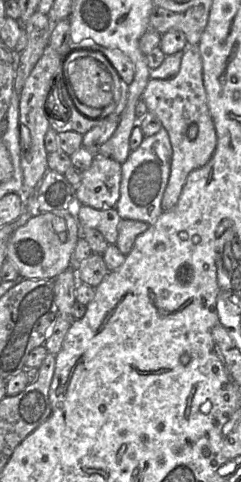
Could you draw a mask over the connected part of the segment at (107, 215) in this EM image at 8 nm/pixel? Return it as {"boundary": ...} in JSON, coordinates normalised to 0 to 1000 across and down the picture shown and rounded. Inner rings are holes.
{"boundary":[[[311,423],[307,444],[336,473],[398,475],[452,506],[481,508],[490,467],[502,452],[477,429],[461,434],[390,434],[373,427]]]}

